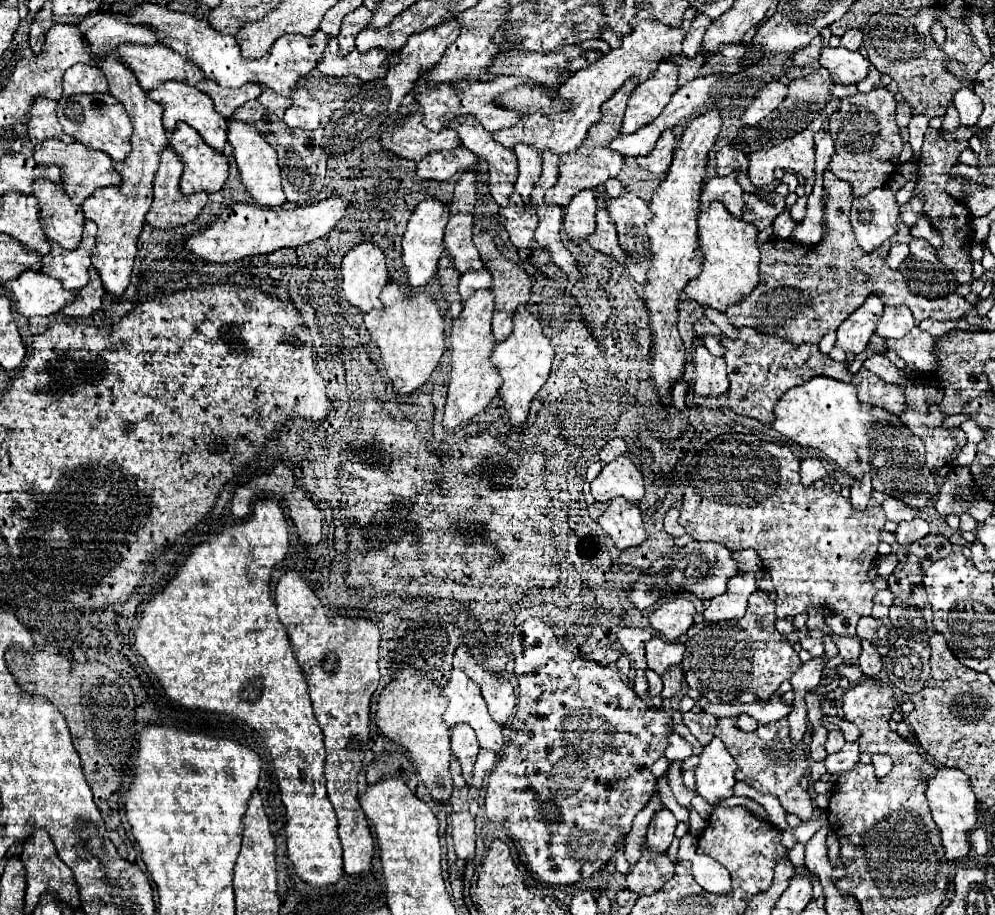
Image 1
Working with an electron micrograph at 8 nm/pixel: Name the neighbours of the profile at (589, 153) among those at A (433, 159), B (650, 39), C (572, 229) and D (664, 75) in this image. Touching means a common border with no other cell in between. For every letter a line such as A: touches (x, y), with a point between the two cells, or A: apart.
A: apart
B: touches (600, 117)
C: touches (577, 193)
D: touches (625, 108)

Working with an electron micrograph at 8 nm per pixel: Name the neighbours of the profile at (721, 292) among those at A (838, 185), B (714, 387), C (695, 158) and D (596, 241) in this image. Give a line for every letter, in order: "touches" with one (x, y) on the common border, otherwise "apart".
A: touches (755, 285)
B: apart
C: touches (698, 249)
D: apart

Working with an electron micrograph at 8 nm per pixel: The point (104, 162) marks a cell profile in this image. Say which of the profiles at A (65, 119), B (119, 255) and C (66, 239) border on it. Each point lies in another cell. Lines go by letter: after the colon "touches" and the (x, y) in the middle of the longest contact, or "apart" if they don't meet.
A: touches (96, 149)
B: touches (106, 186)
C: touches (69, 196)

